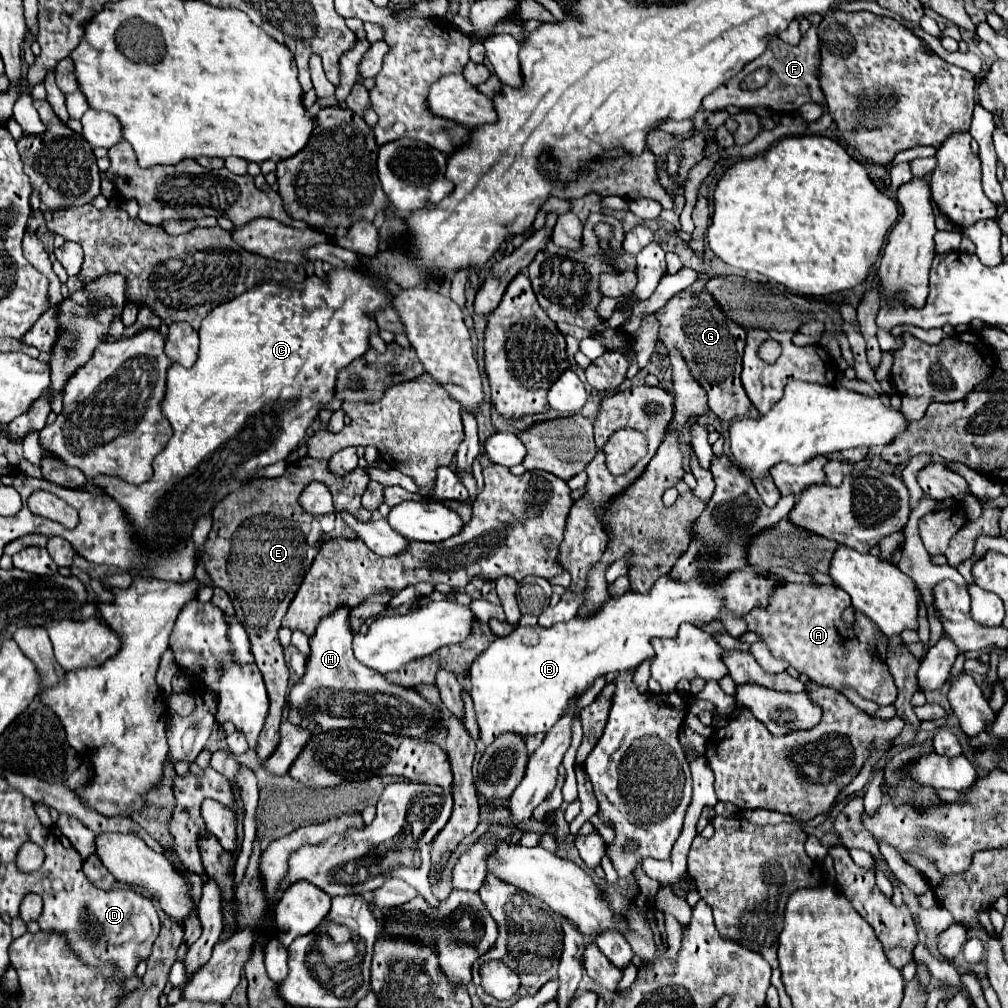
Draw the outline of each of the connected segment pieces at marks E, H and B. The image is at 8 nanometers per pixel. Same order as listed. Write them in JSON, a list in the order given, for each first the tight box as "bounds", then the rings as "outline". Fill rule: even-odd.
[{"bounds":[204,461,370,761],"outline":[[[312,461],[312,471],[300,471],[298,465],[292,463],[286,469],[286,475],[274,477],[274,479],[260,479],[248,485],[246,489],[240,489],[232,495],[228,495],[222,505],[214,507],[212,513],[212,529],[208,533],[206,545],[204,545],[204,565],[214,581],[216,587],[224,589],[236,609],[236,619],[242,623],[250,637],[252,653],[256,657],[256,665],[262,671],[268,697],[270,697],[270,713],[266,717],[262,735],[258,737],[258,757],[264,761],[270,757],[270,753],[278,745],[278,727],[282,719],[282,709],[286,705],[286,693],[288,693],[288,667],[284,651],[278,643],[278,629],[280,621],[288,611],[290,601],[294,599],[306,571],[310,569],[320,543],[326,537],[348,537],[354,539],[356,533],[350,531],[350,527],[342,521],[340,511],[346,509],[358,519],[370,519],[370,511],[362,509],[360,497],[368,485],[368,475],[362,467],[356,467],[350,473],[338,475],[330,473],[330,467],[326,463]],[[308,481],[320,481],[324,483],[334,499],[334,513],[330,515],[306,515],[302,507],[298,505],[298,497],[302,493],[302,487]]]},{"bounds":[288,605,440,737],"outline":[[[342,605],[318,623],[314,637],[310,637],[310,661],[306,661],[306,673],[290,689],[288,709],[300,711],[304,721],[316,723],[322,731],[366,727],[404,737],[424,737],[428,729],[440,721],[440,713],[414,689],[392,685],[380,673],[374,673],[374,669],[366,669],[366,665],[354,661],[348,613],[350,609]]]},{"bounds":[470,569,776,745],"outline":[[[740,569],[730,573],[720,585],[708,585],[700,581],[690,583],[678,583],[668,577],[662,577],[654,583],[652,591],[646,595],[628,591],[622,597],[608,599],[598,613],[586,619],[574,617],[572,621],[558,623],[552,627],[516,627],[510,635],[498,637],[486,651],[482,651],[474,663],[470,665],[470,693],[474,699],[476,709],[476,721],[480,727],[480,741],[484,745],[490,745],[496,737],[502,733],[516,733],[516,735],[536,735],[546,733],[566,711],[572,697],[582,695],[592,681],[598,675],[612,673],[612,671],[624,671],[628,667],[638,667],[644,659],[654,657],[654,649],[650,645],[652,637],[676,637],[680,623],[710,623],[712,619],[718,619],[720,601],[726,599],[730,613],[742,617],[756,605],[764,605],[768,601],[768,593],[776,585],[776,581],[768,579],[768,573],[758,569]]]}]

